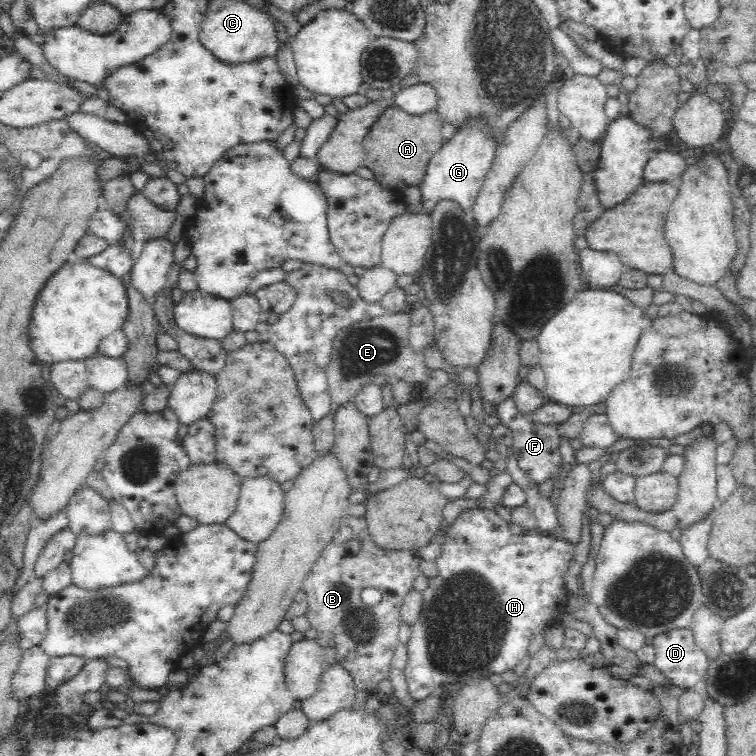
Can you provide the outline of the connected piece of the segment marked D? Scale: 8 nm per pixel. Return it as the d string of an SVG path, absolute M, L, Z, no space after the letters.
M690 626L676 627L652 637L655 662L658 668L676 686L690 689L705 679L709 659L696 645Z

